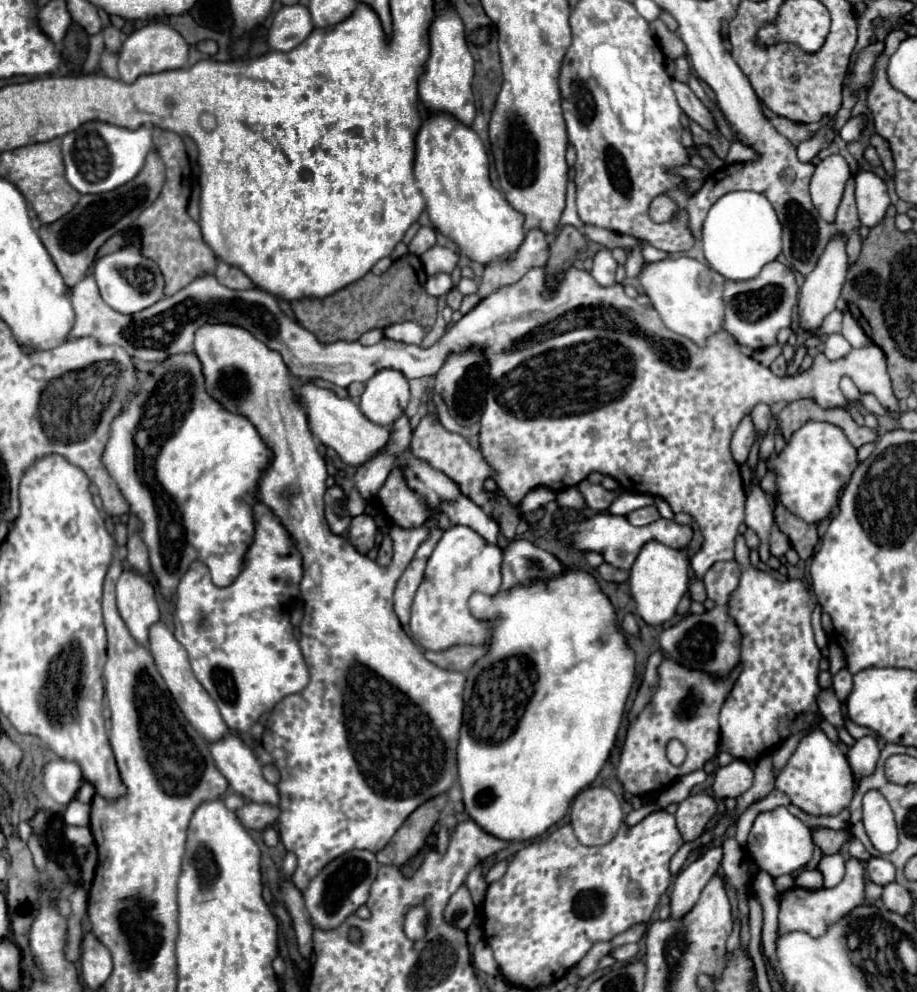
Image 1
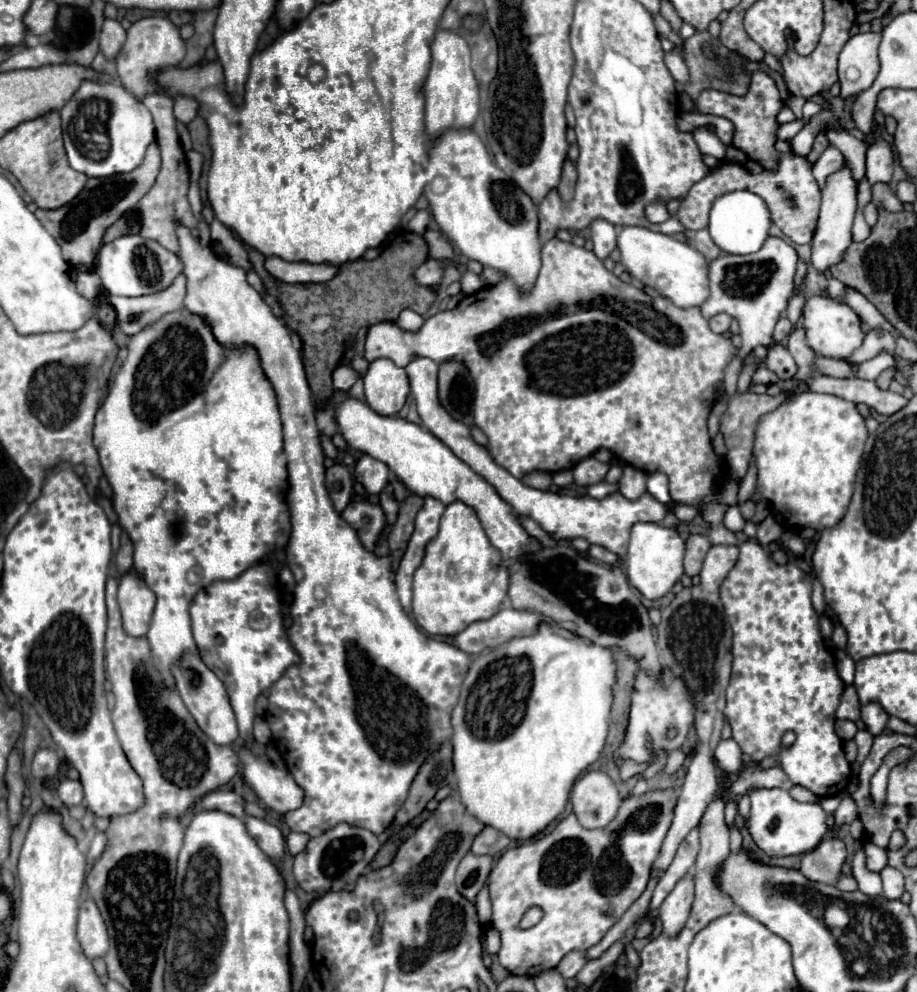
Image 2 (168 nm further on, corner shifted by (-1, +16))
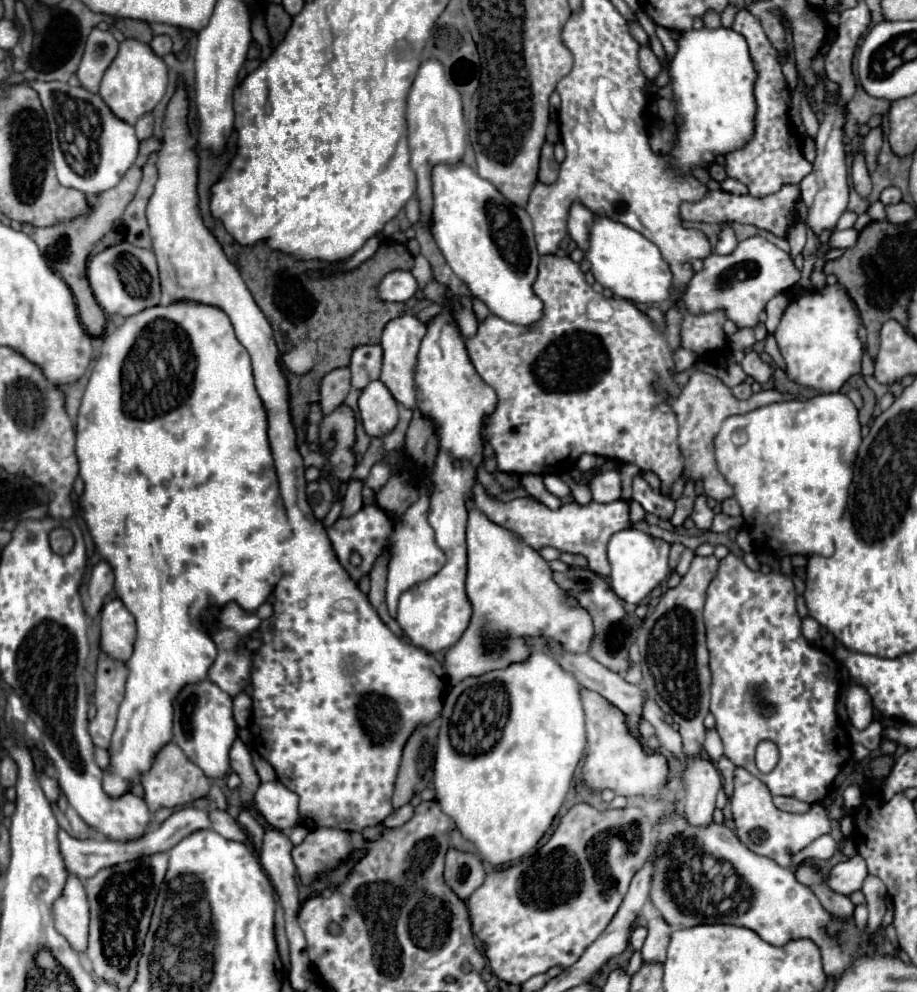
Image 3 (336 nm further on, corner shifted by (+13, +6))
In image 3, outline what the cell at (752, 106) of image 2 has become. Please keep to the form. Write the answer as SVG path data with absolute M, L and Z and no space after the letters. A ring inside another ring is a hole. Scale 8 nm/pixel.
M740 10L738 18L732 26L734 32L742 34L750 48L750 58L756 68L756 84L754 84L754 98L756 98L756 120L754 120L754 136L750 142L746 142L742 148L732 150L726 154L726 174L730 178L736 178L744 182L752 196L768 196L772 192L778 192L784 184L798 184L804 176L810 174L812 164L804 160L802 152L796 150L794 140L794 128L790 126L790 120L786 118L786 78L782 74L778 54L768 42L762 22L752 16L748 10Z

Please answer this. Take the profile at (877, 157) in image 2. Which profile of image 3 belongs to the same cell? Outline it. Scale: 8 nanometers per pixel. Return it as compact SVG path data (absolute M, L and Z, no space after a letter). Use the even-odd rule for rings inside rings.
M872 128L870 134L864 140L864 154L866 154L866 166L868 172L872 174L878 168L878 152L882 146L882 130L880 128Z

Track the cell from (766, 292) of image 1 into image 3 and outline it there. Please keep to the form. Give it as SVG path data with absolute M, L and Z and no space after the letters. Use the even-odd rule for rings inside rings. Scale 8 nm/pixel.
M752 236L742 240L728 256L708 256L702 270L696 272L688 282L682 302L692 314L710 314L722 310L726 318L736 324L736 328L754 328L760 322L760 312L764 312L768 300L792 288L798 278L800 274L796 272L790 254L782 252L760 236Z

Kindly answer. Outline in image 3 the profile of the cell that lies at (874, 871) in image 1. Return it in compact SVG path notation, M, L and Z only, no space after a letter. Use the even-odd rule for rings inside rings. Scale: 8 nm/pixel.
M854 856L846 862L840 862L836 864L832 870L830 870L830 876L828 876L828 886L834 890L834 892L840 892L844 896L850 896L854 890L860 890L862 888L862 882L864 878L868 876L868 868L866 868L866 862L862 856Z

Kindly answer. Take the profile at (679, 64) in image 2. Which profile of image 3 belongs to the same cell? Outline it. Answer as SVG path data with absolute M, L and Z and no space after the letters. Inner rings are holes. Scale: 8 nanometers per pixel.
M642 46L642 50L640 50L640 70L646 74L648 80L656 80L656 76L662 70L660 60L656 58L656 54L648 46Z

